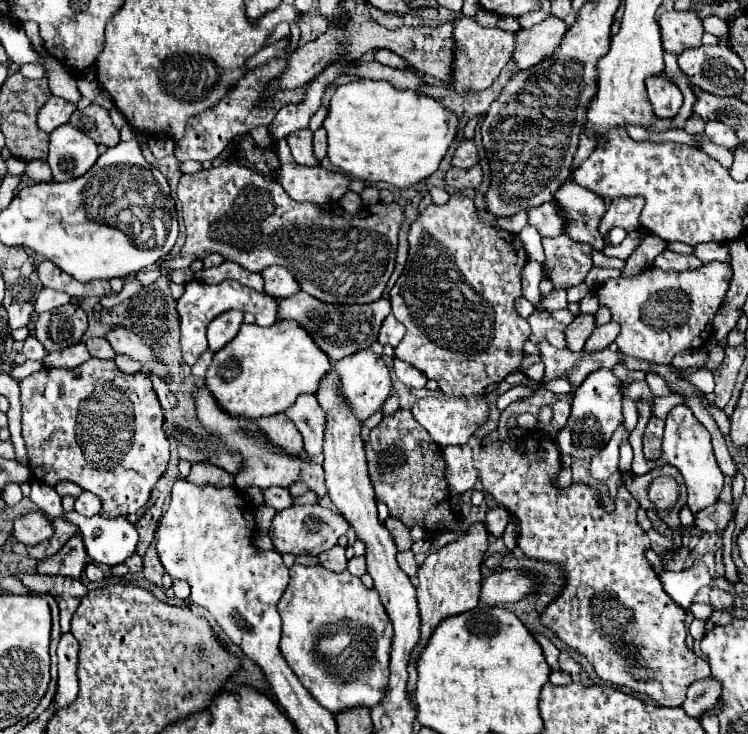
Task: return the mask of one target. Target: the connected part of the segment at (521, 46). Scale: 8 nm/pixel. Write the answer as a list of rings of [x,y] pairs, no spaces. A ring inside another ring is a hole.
[[[554,16],[532,28],[520,28],[516,32],[516,48],[512,52],[512,60],[520,70],[538,64],[560,46],[566,30],[568,26],[564,24],[564,20]]]

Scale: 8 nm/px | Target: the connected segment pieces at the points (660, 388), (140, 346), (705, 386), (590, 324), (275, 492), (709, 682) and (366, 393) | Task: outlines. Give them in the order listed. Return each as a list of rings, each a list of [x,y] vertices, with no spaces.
[[[646,374],[646,382],[648,382],[648,386],[650,386],[650,390],[652,390],[654,396],[668,396],[668,394],[674,394],[674,392],[668,388],[666,380],[660,378],[660,376],[656,376],[656,374]]]
[[[114,326],[114,328],[110,328],[110,330],[106,332],[104,338],[110,342],[110,346],[114,348],[116,354],[126,354],[126,356],[130,356],[130,358],[142,362],[144,366],[150,368],[150,372],[154,372],[154,374],[160,376],[160,378],[166,376],[166,366],[156,358],[154,350],[148,348],[148,346],[146,346],[136,334],[132,334],[130,330],[126,330],[126,328],[122,328],[122,326]]]
[[[686,370],[686,376],[704,394],[711,393],[714,390],[714,378],[712,378],[712,374],[708,370]]]
[[[582,314],[578,316],[572,324],[566,326],[564,336],[566,336],[566,346],[570,352],[580,352],[584,348],[584,342],[588,340],[588,336],[594,330],[594,316],[590,314]]]
[[[272,486],[268,490],[264,490],[264,502],[268,506],[272,506],[274,510],[284,510],[288,506],[292,506],[292,496],[288,492],[288,488],[282,488],[282,486]]]
[[[704,678],[694,682],[688,688],[688,696],[682,704],[682,710],[688,712],[692,718],[698,718],[704,710],[712,708],[720,696],[720,682],[714,678]]]
[[[370,348],[350,354],[348,358],[342,358],[340,362],[334,364],[334,372],[340,376],[340,392],[350,400],[352,412],[360,422],[368,420],[374,414],[374,410],[378,410],[390,396],[390,388],[392,388],[390,372],[388,372],[384,360],[380,356],[376,356]]]

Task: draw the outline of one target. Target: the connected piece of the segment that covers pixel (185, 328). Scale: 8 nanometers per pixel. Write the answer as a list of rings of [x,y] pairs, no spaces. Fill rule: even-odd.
[[[190,280],[184,286],[184,294],[176,304],[176,312],[180,316],[180,344],[182,344],[182,356],[186,360],[186,364],[194,364],[200,354],[208,348],[206,342],[206,326],[220,316],[226,310],[242,310],[242,312],[250,312],[256,318],[256,324],[260,326],[272,326],[276,322],[276,312],[278,306],[272,298],[268,298],[268,294],[260,294],[256,290],[250,290],[242,284],[238,284],[236,280],[224,280],[220,284],[204,284],[198,280]]]

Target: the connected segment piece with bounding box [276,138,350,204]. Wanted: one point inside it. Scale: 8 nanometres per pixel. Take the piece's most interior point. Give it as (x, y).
(318, 185)

